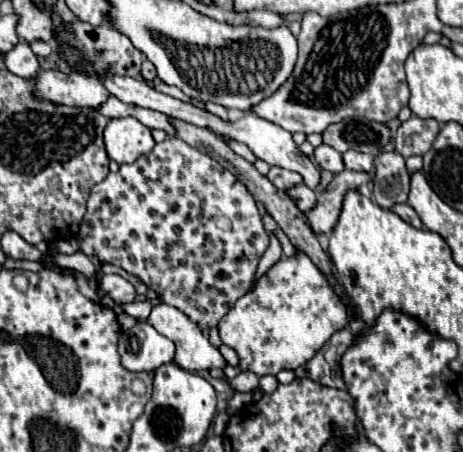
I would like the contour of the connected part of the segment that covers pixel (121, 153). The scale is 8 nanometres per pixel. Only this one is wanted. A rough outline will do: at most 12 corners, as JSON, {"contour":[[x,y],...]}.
{"contour":[[135,118],[105,128],[105,148],[117,164],[151,152],[151,130]]}

